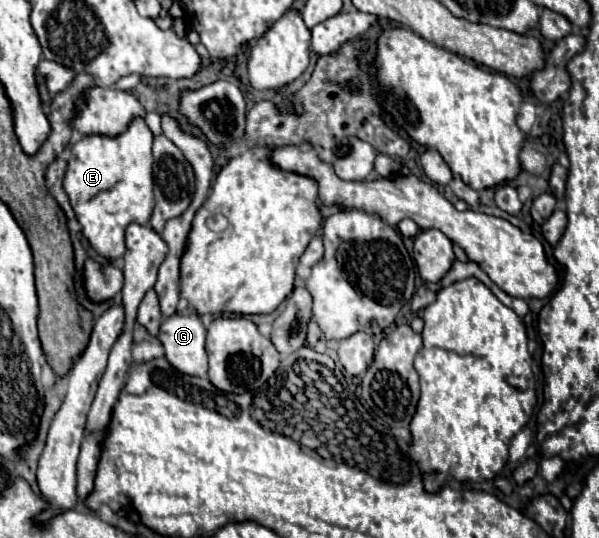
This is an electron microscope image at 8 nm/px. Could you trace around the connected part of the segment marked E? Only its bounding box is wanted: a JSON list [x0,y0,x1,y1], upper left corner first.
[63,118,155,260]

